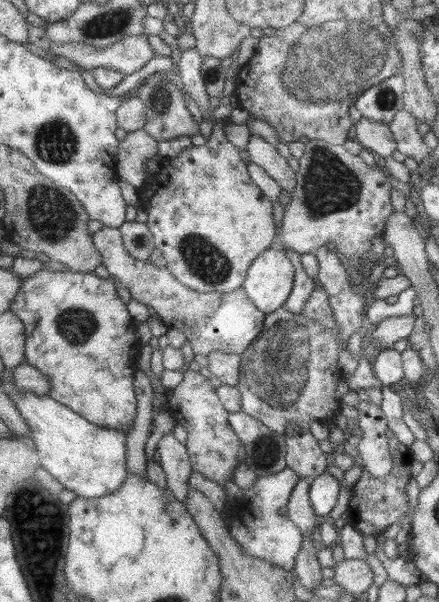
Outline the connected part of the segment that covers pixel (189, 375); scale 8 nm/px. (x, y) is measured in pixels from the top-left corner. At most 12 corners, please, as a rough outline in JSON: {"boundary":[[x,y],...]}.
{"boundary":[[185,368],[167,392],[192,470],[225,485],[247,452],[210,380]]}

